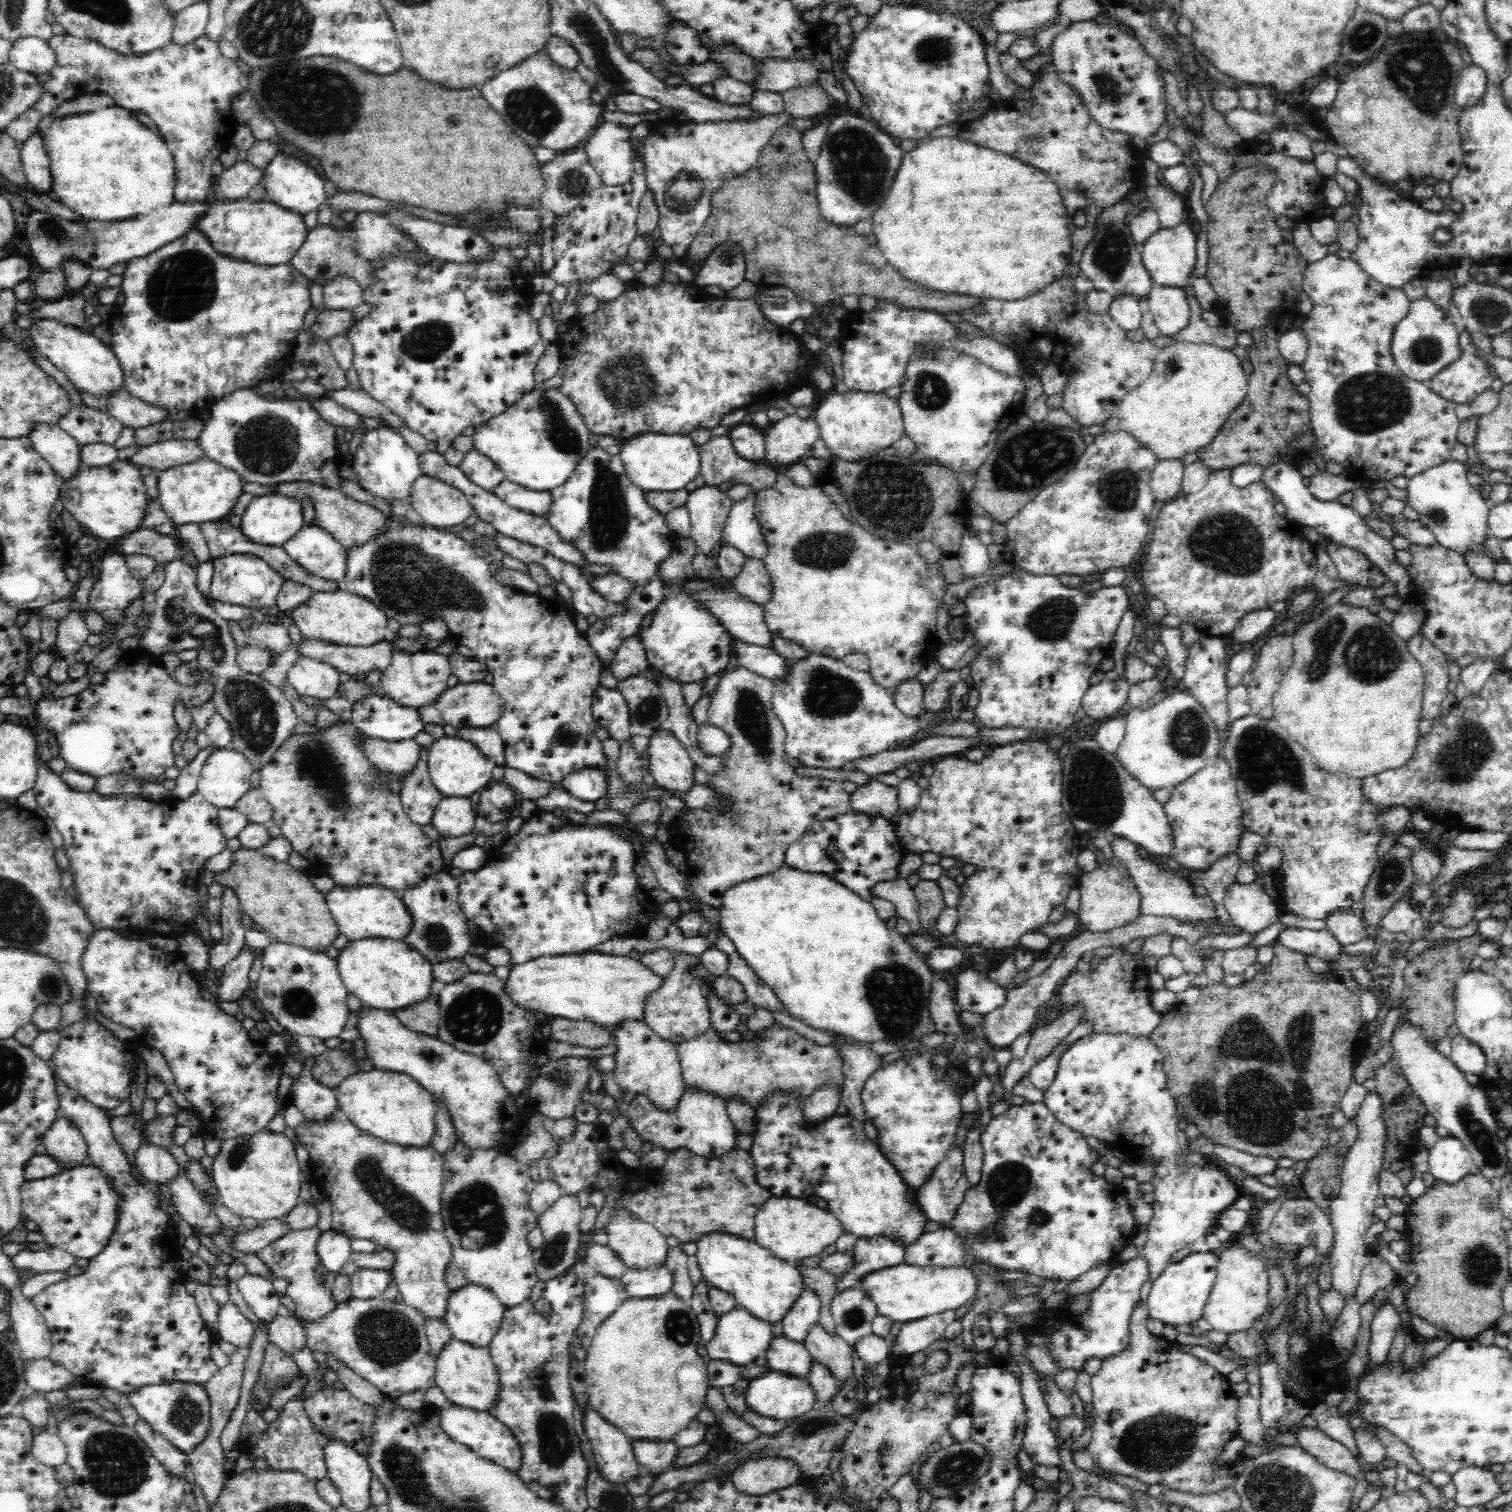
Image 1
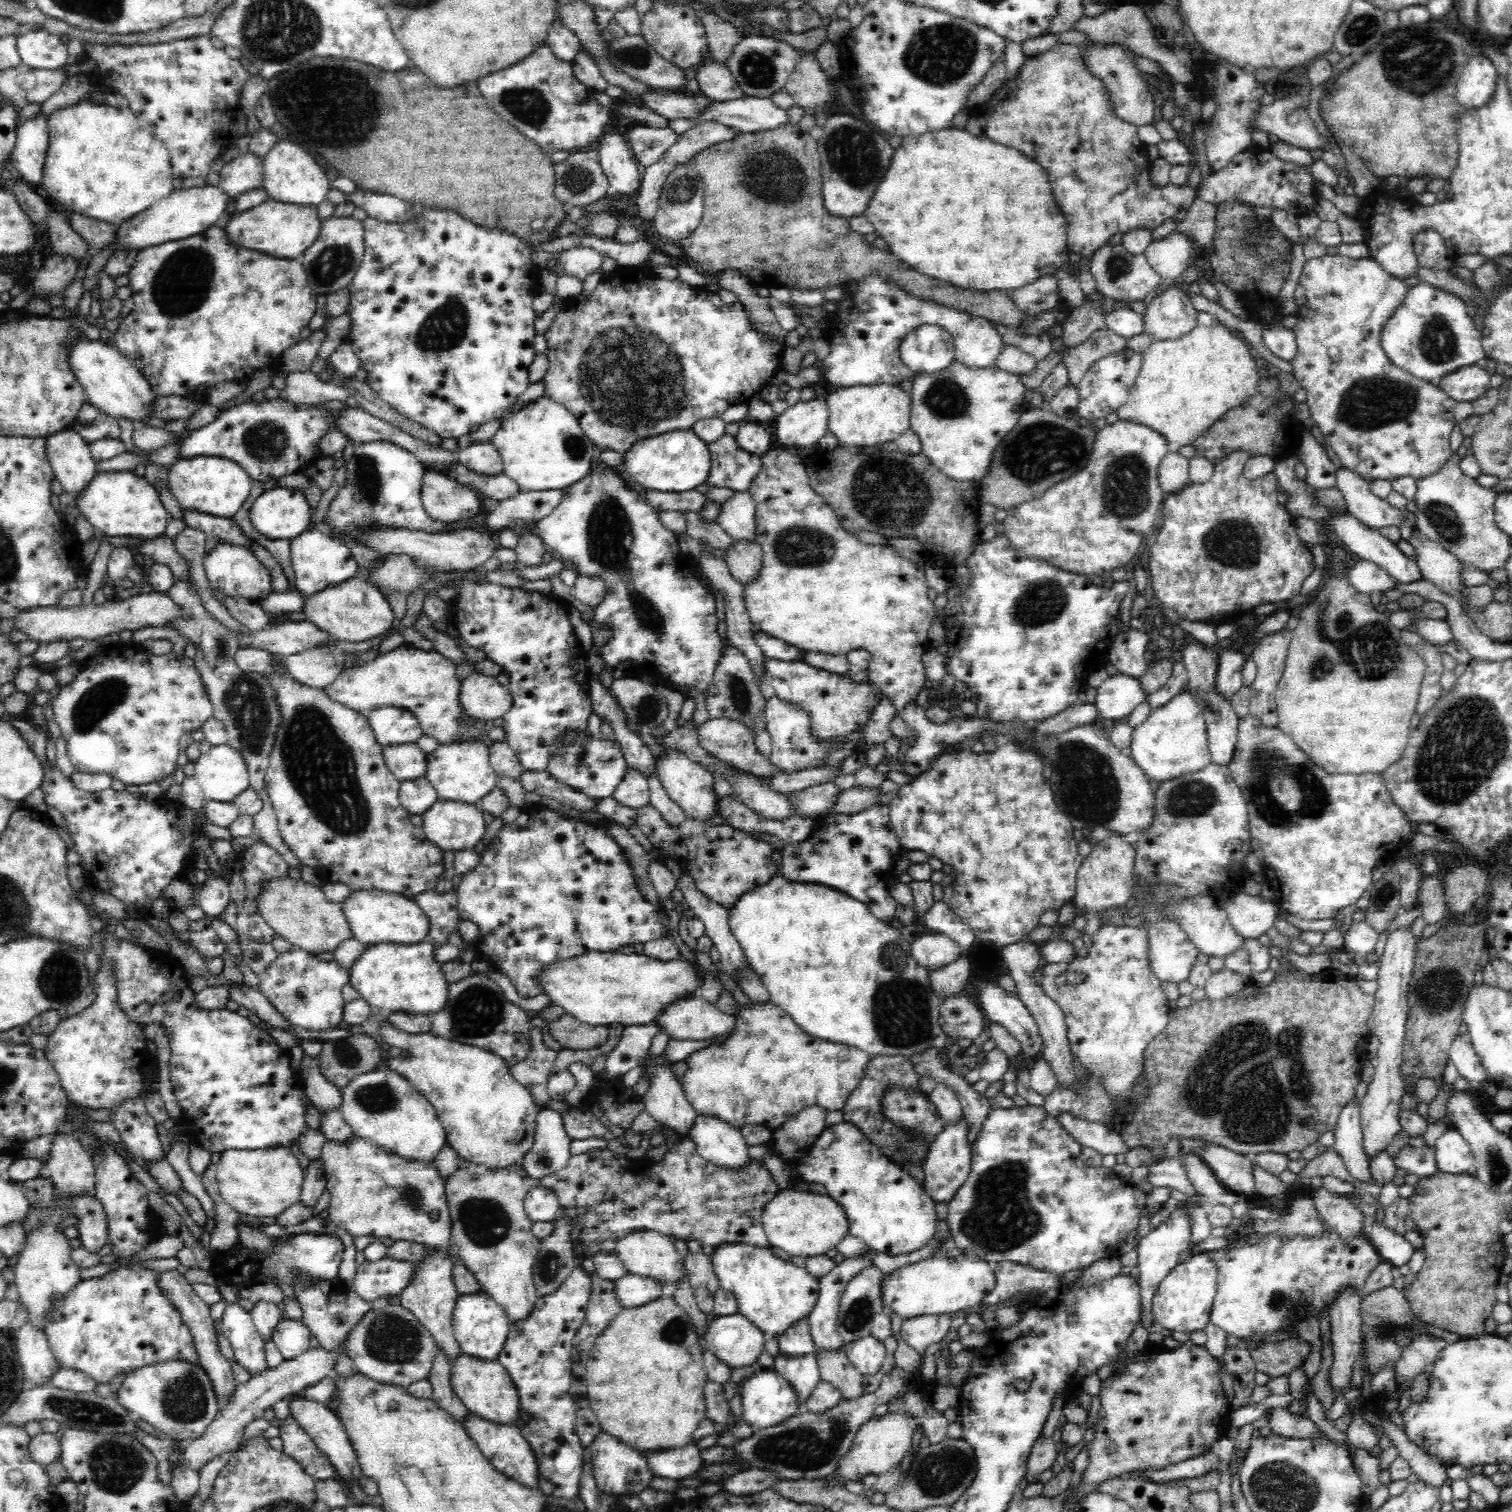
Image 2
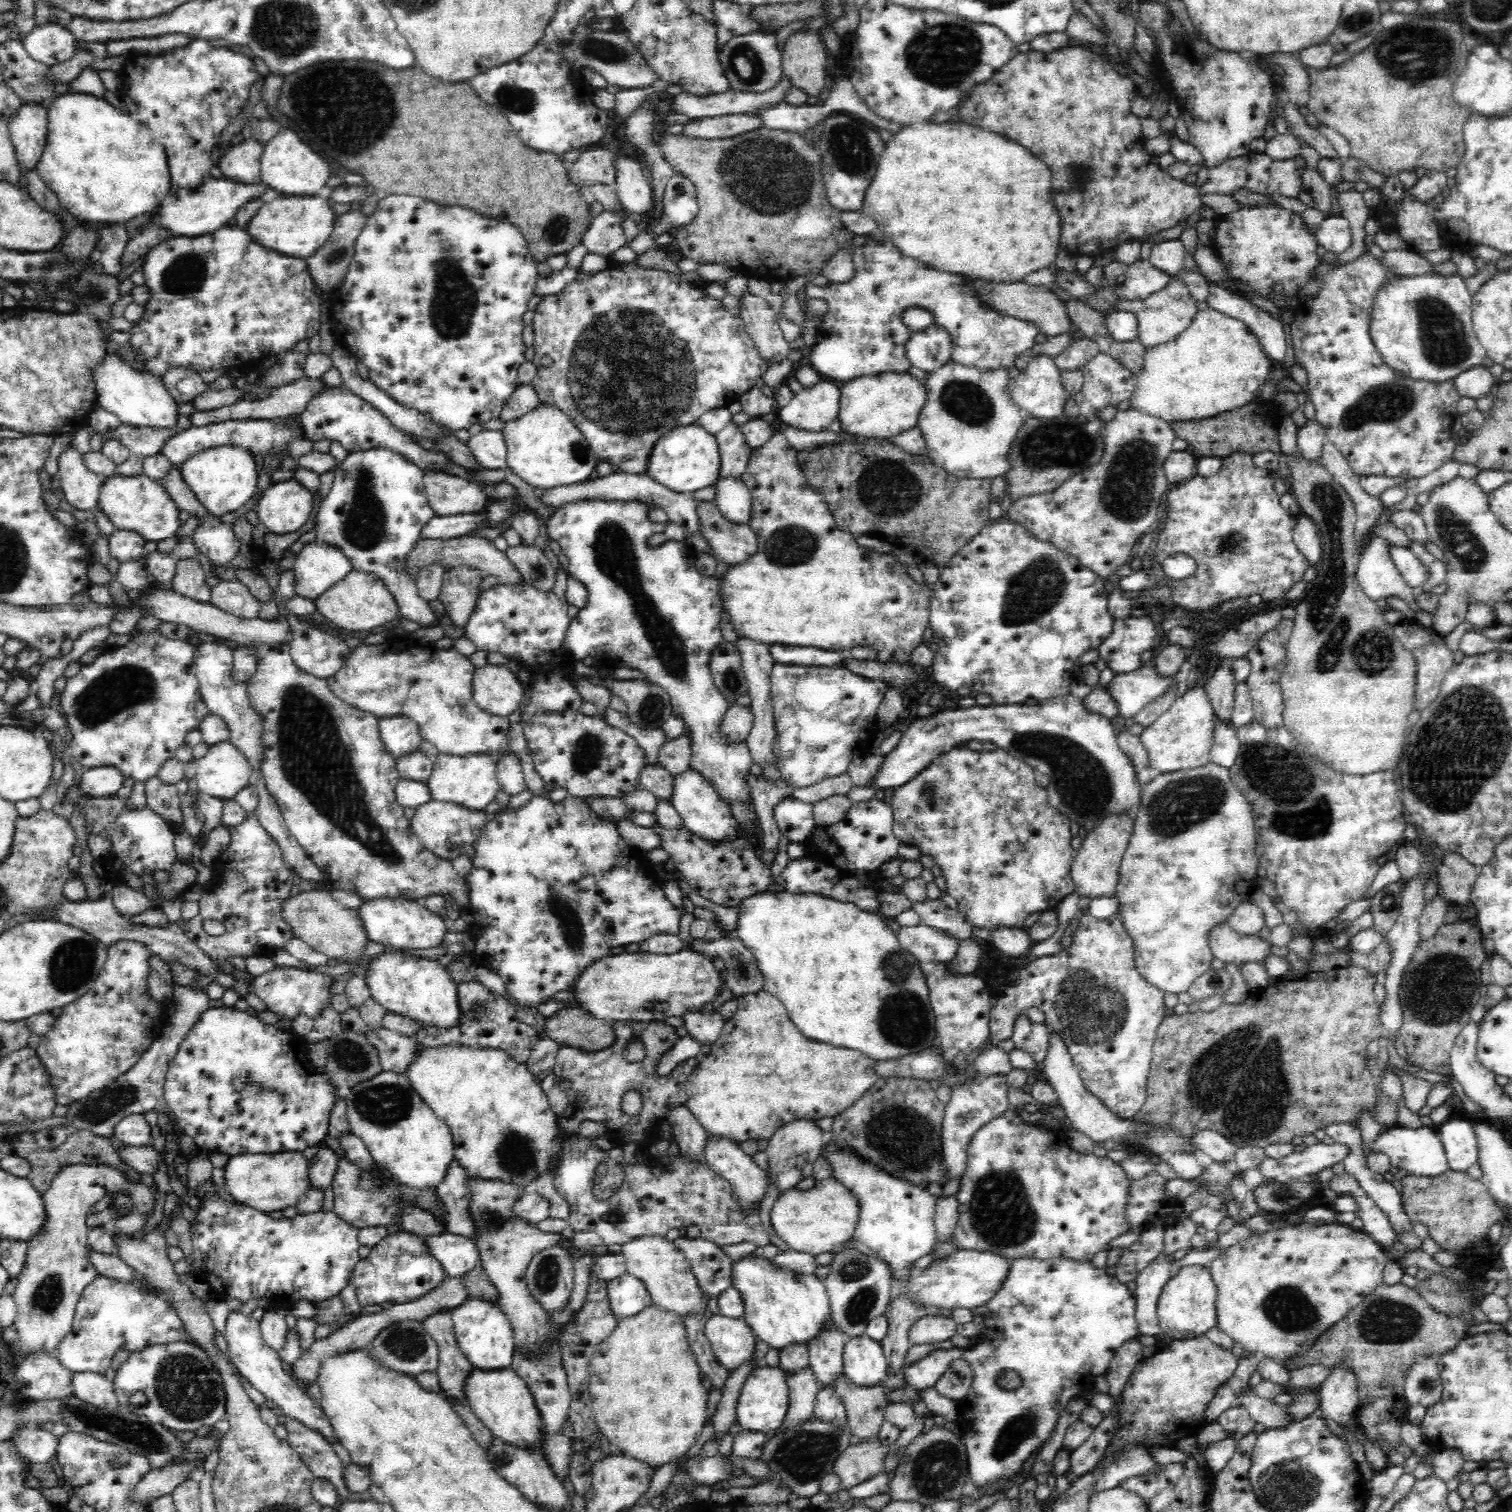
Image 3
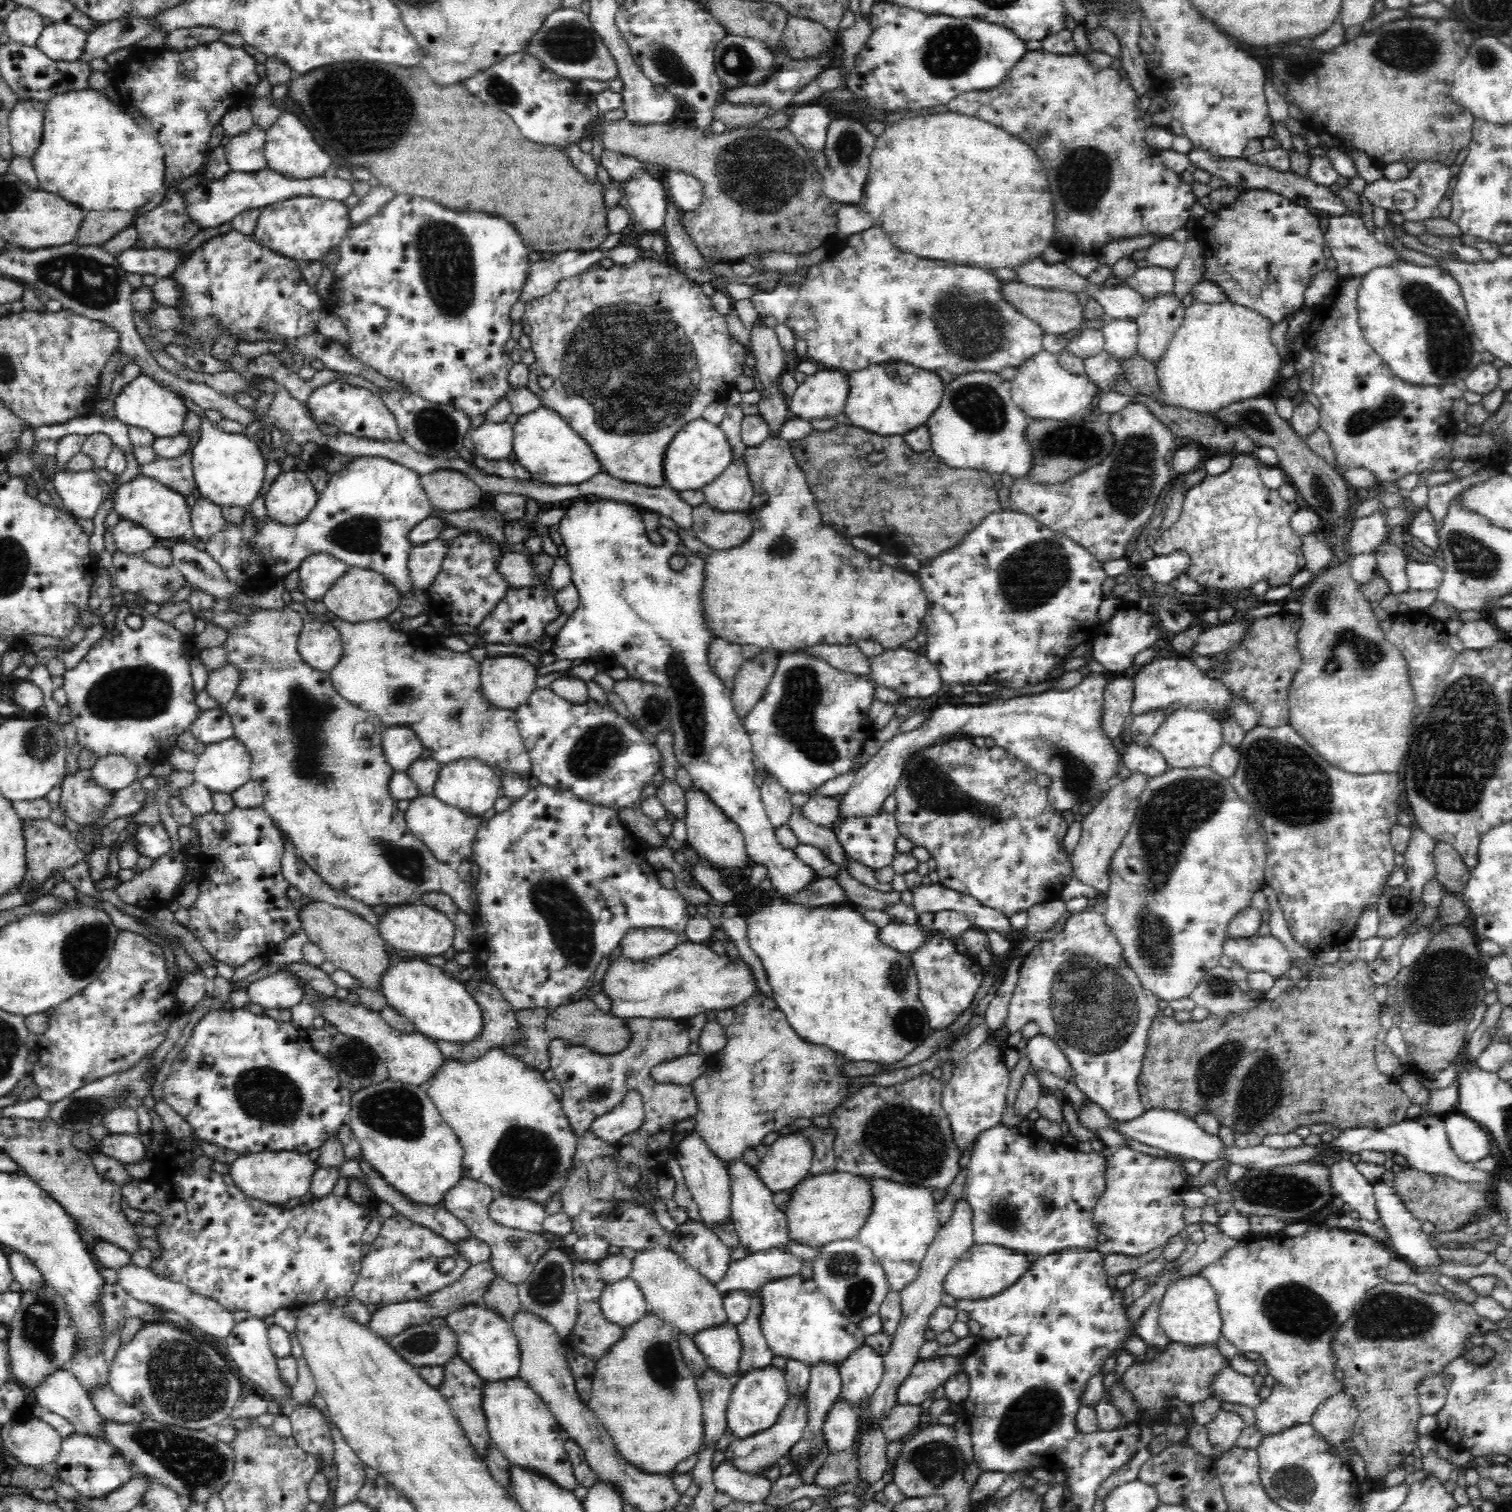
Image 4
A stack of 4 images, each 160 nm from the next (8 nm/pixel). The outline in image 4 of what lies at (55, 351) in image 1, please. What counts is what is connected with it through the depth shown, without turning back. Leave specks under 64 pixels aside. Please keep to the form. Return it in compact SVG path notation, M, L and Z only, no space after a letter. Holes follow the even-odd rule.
M145 374L129 379L112 401L114 418L129 428L138 427L149 430L156 439L178 435L183 430L184 419L191 407L175 392Z

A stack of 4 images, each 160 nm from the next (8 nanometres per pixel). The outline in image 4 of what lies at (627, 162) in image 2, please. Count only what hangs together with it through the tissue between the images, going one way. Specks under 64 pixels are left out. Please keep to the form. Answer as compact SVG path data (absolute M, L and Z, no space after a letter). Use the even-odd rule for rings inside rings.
M646 171L630 176L620 186L623 204L630 204L634 216L646 230L658 230L666 214L664 186Z

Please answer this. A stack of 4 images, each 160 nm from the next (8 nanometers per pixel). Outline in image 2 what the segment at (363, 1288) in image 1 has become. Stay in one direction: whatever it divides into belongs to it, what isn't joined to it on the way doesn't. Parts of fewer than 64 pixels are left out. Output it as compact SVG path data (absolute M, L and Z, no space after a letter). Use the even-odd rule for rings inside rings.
M382 1258L357 1266L351 1291L371 1304L378 1298L400 1295L415 1274L415 1264Z

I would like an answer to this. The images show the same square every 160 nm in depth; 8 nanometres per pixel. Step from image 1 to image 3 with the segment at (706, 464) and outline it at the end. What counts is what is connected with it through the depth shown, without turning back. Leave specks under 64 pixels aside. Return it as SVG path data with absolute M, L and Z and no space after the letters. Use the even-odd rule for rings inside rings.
M730 421L714 438L720 455L718 479L741 479L753 451L748 446L741 427Z

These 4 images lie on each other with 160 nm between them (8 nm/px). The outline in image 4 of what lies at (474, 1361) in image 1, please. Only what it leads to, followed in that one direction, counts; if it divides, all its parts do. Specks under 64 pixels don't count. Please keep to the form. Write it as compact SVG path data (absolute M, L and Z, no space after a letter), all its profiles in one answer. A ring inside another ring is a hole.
M519 1377L492 1383L484 1381L480 1398L488 1434L506 1460L529 1472L543 1474L565 1490L572 1491L577 1486L560 1436L561 1427L556 1425L555 1416L528 1383Z

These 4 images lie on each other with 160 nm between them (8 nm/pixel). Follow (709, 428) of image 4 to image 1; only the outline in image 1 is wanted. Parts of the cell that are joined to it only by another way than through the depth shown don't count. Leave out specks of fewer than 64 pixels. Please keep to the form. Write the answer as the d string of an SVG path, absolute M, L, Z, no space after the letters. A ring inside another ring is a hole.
M646 432L621 442L619 457L626 476L643 491L674 492L694 480L699 474L700 457L690 436Z

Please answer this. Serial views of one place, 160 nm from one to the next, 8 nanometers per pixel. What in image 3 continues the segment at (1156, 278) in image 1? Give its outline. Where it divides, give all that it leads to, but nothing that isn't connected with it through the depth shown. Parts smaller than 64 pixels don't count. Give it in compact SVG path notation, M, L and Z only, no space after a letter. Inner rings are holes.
M1172 237L1170 240L1155 244L1148 260L1161 272L1176 275L1183 270L1185 256L1186 251L1180 239Z

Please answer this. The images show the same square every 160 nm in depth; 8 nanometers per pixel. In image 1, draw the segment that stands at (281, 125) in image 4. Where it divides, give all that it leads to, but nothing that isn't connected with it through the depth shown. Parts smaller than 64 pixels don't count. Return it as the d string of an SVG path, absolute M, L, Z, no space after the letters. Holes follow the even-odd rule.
M275 156L265 168L263 176L263 185L268 193L269 200L274 204L280 205L282 208L298 213L308 214L308 212L316 211L320 204L328 198L324 193L324 181L318 174L317 170L308 168L306 164L302 164L296 158L290 156Z

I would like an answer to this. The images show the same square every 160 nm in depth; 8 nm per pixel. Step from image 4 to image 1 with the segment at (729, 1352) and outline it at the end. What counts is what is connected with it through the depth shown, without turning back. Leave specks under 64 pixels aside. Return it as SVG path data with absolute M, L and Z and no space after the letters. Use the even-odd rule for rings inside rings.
M737 1306L731 1312L719 1316L714 1338L702 1351L707 1359L724 1360L738 1367L745 1366L765 1354L773 1336L772 1323L760 1320Z

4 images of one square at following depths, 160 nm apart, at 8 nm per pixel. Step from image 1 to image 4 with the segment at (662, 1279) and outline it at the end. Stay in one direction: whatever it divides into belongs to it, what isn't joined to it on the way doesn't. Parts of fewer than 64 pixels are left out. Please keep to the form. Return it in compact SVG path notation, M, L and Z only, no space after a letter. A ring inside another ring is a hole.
M632 1278L606 1284L600 1296L600 1309L605 1319L623 1328L648 1314L648 1306L638 1283Z

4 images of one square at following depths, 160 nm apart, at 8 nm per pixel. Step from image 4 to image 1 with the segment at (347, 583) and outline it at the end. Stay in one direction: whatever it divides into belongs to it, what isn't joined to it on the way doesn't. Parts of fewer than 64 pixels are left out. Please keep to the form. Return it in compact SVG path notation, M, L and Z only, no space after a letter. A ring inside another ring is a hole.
M341 589L313 593L304 604L291 610L290 618L298 627L302 638L336 646L370 646L384 640L389 634L386 629L388 617L372 600Z

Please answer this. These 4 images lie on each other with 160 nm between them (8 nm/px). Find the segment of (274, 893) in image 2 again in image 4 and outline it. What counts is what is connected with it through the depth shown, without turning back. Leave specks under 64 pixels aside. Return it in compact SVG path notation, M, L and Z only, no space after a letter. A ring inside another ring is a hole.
M318 901L298 906L296 913L300 919L301 929L306 933L308 940L322 950L325 960L333 962L337 969L364 980L364 989L380 988L380 978L389 964L390 949L380 937L376 926L344 908Z

